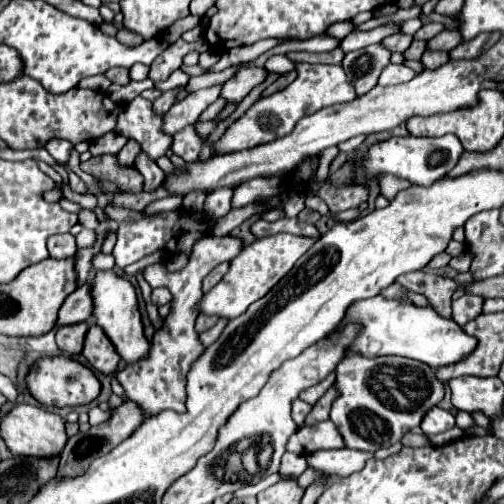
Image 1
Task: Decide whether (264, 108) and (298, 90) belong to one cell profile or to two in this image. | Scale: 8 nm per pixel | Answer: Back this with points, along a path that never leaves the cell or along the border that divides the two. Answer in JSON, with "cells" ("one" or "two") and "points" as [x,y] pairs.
{"cells":"one","points":[[298,94]]}

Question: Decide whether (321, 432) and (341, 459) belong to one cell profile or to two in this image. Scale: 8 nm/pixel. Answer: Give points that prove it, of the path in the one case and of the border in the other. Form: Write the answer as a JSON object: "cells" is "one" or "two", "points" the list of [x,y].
{"cells":"two","points":[[306,456],[308,454],[311,454],[312,452],[317,452],[320,450],[337,450],[345,447]]}

